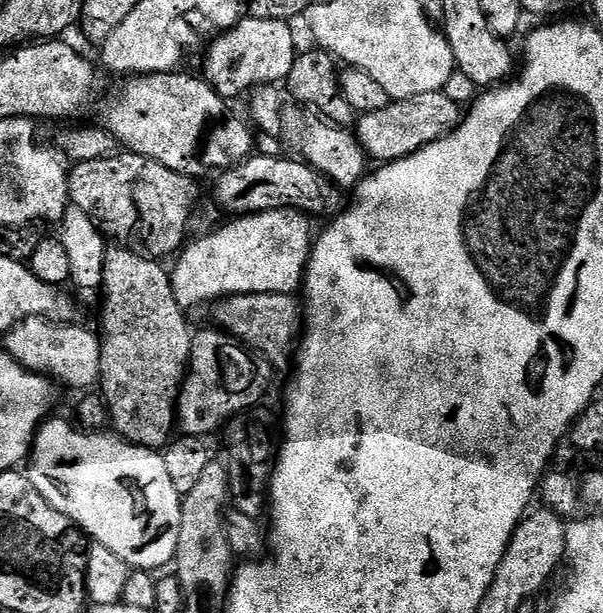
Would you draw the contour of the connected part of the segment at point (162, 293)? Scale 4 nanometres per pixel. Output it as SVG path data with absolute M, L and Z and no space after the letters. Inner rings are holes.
M113 244L106 249L103 262L103 280L100 293L105 294L105 307L101 310L101 376L100 393L109 405L109 420L112 429L122 434L126 443L145 446L160 451L174 437L177 420L177 398L189 368L189 357L193 347L194 331L189 330L186 311L175 300L173 279L168 269L164 270L158 259L130 248L124 244Z

